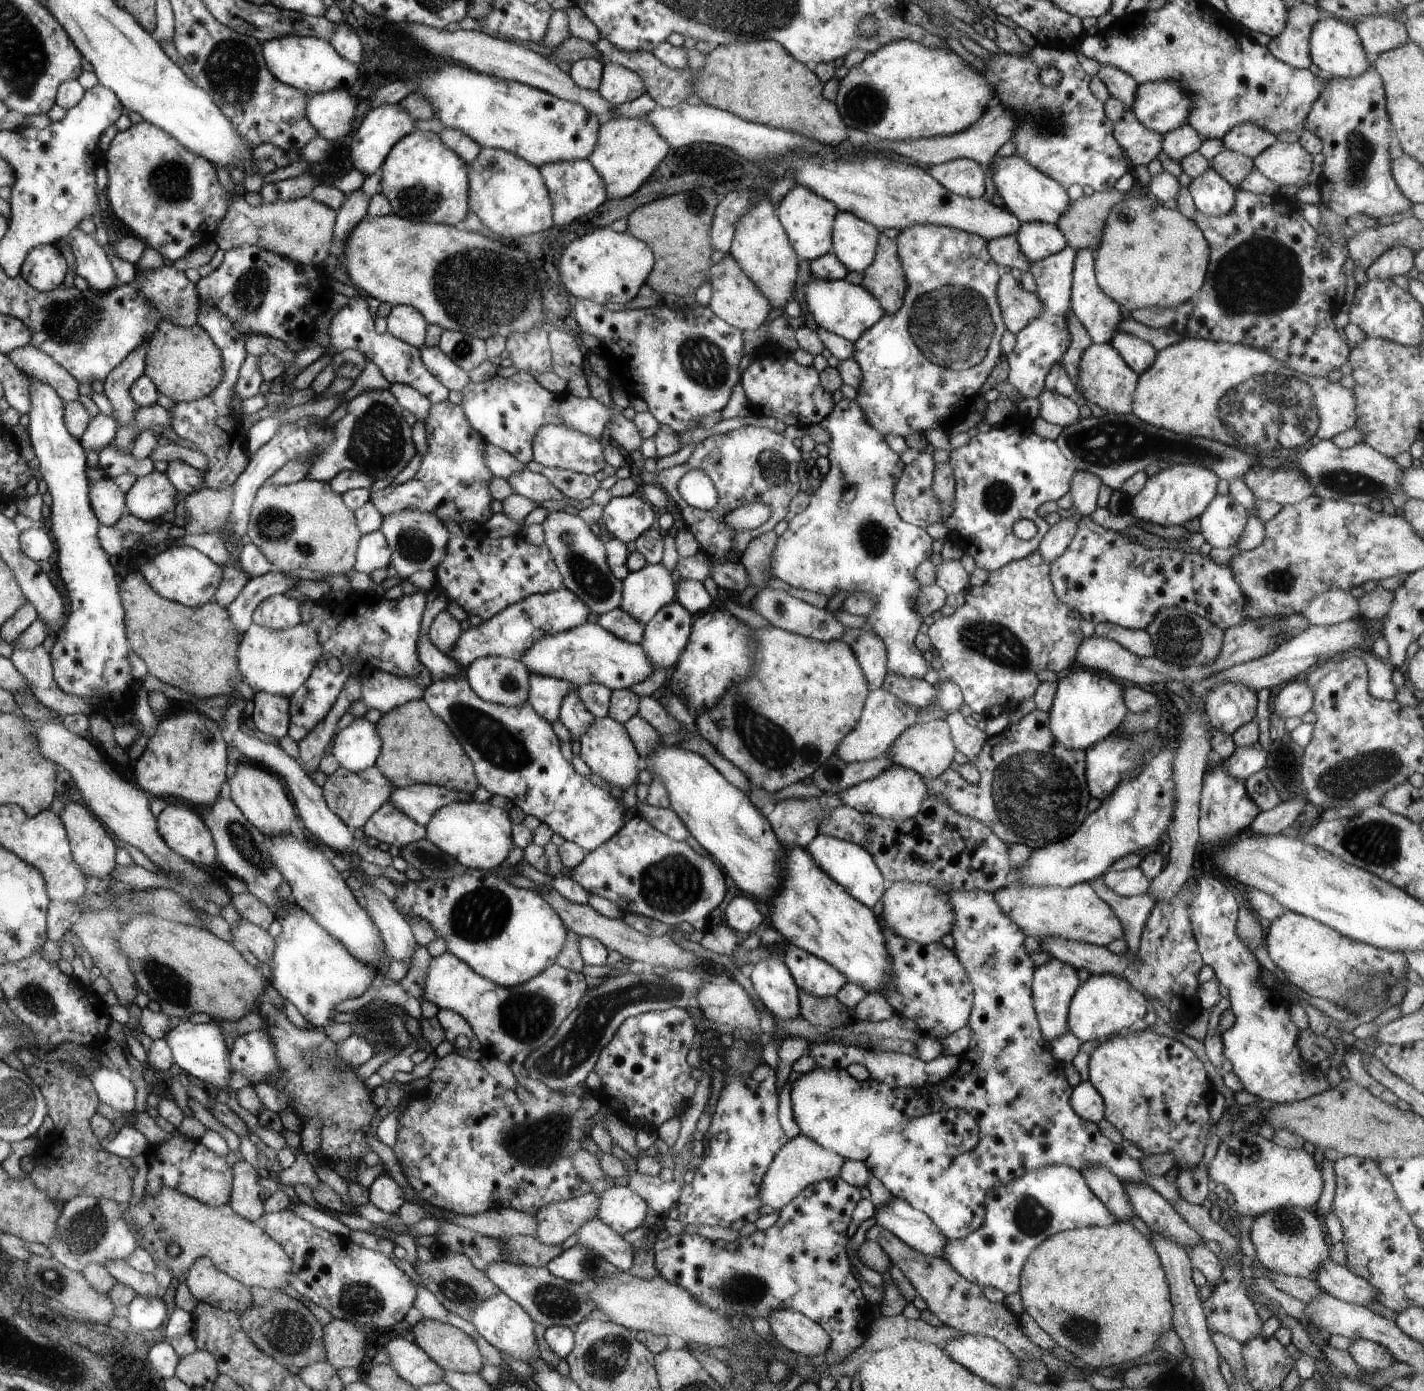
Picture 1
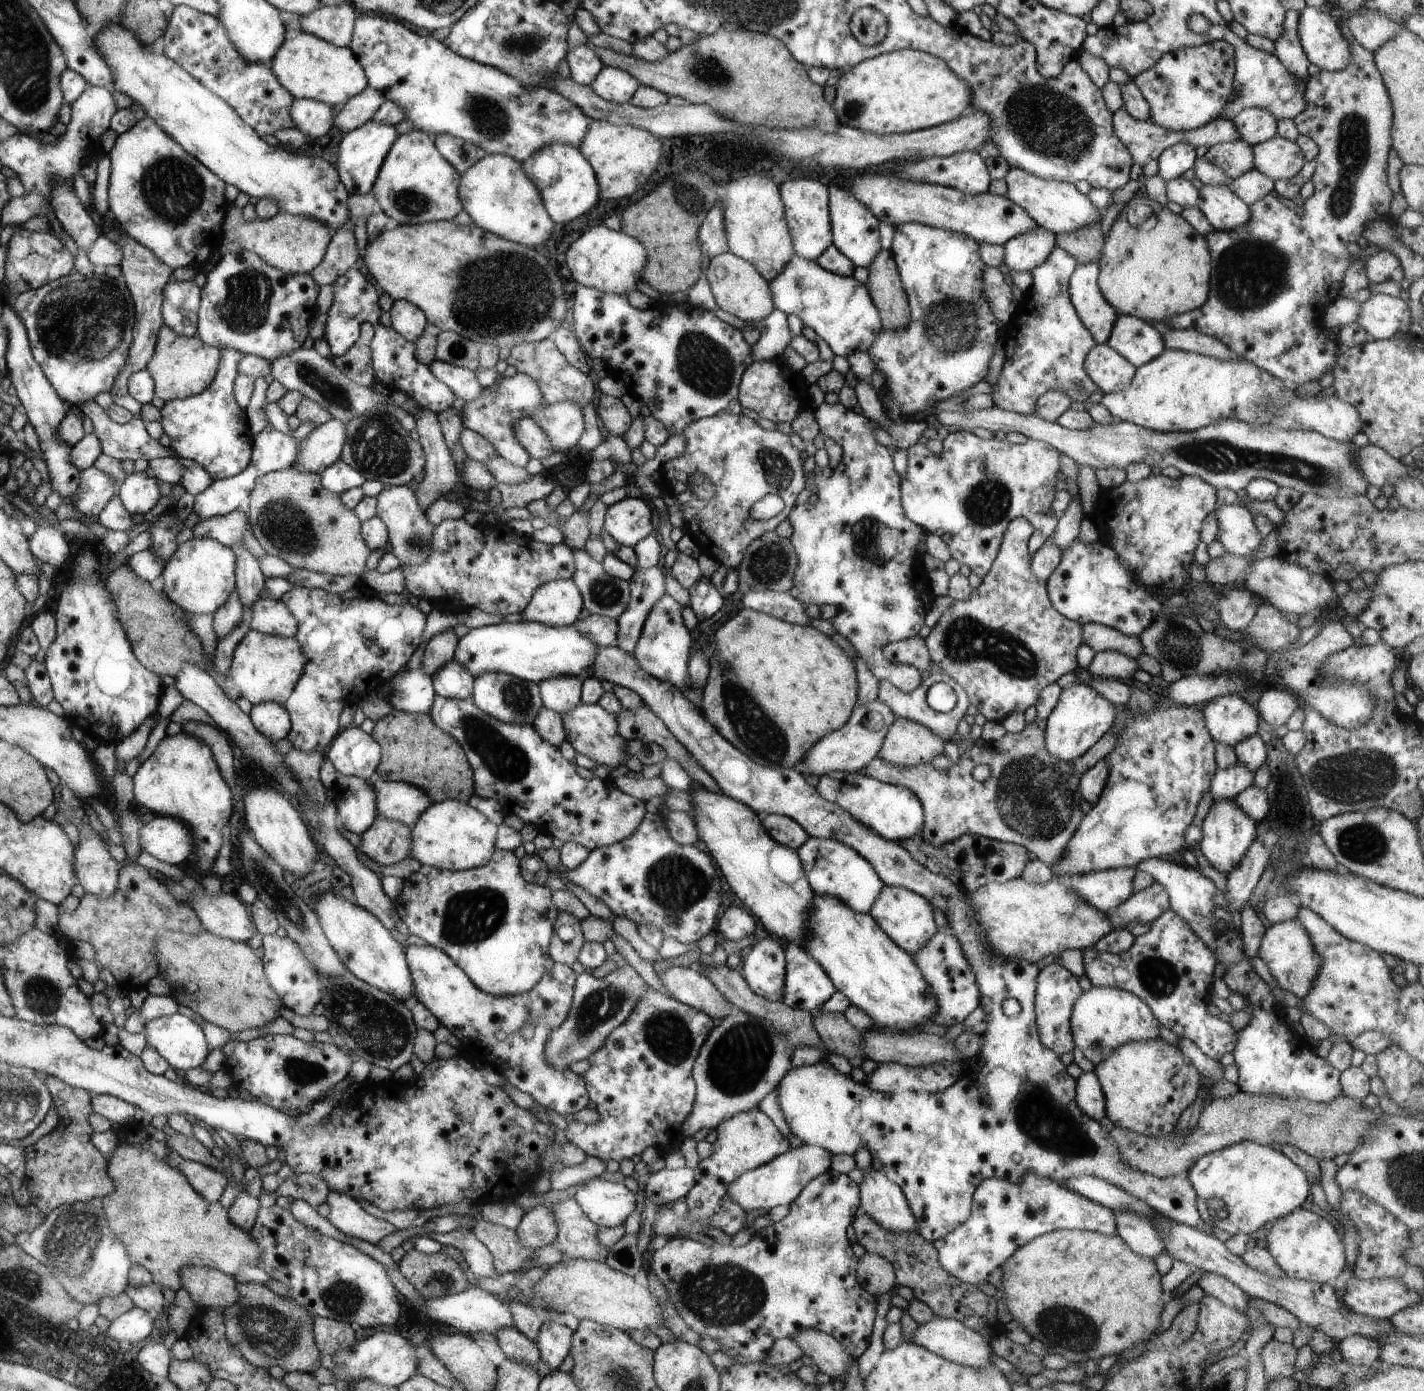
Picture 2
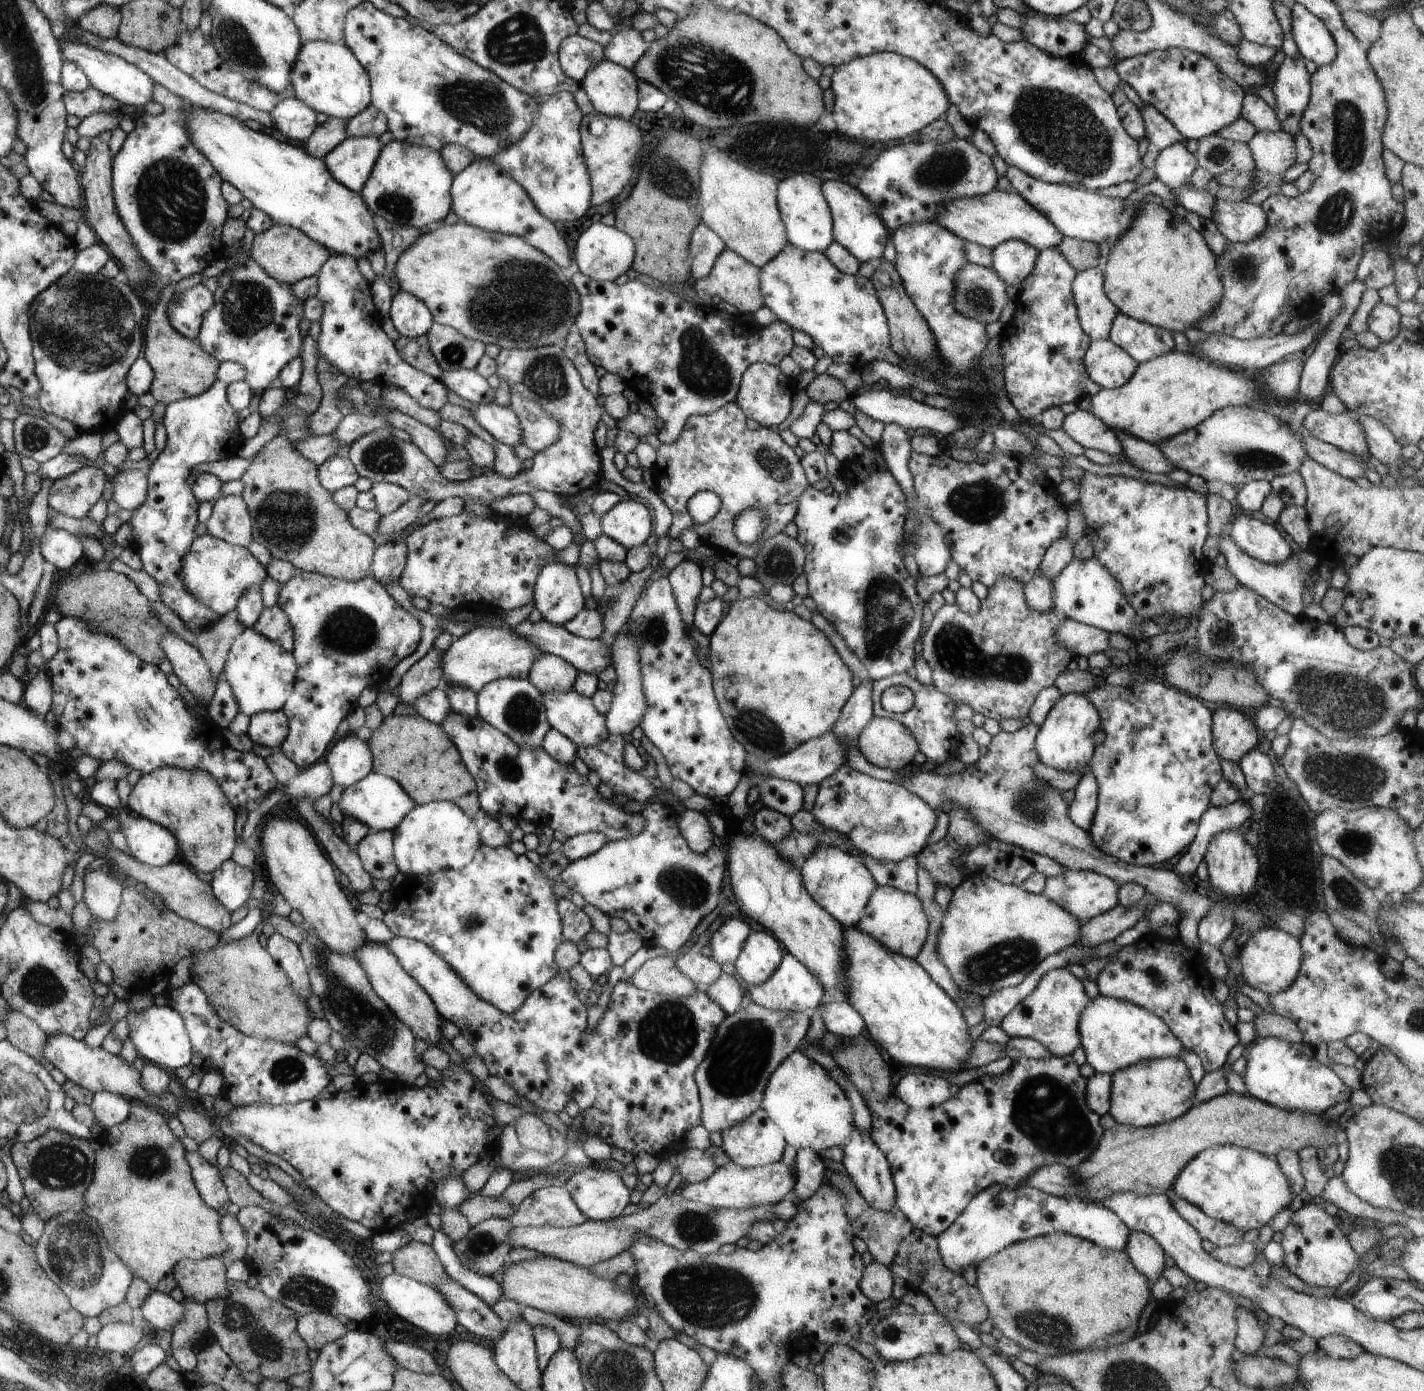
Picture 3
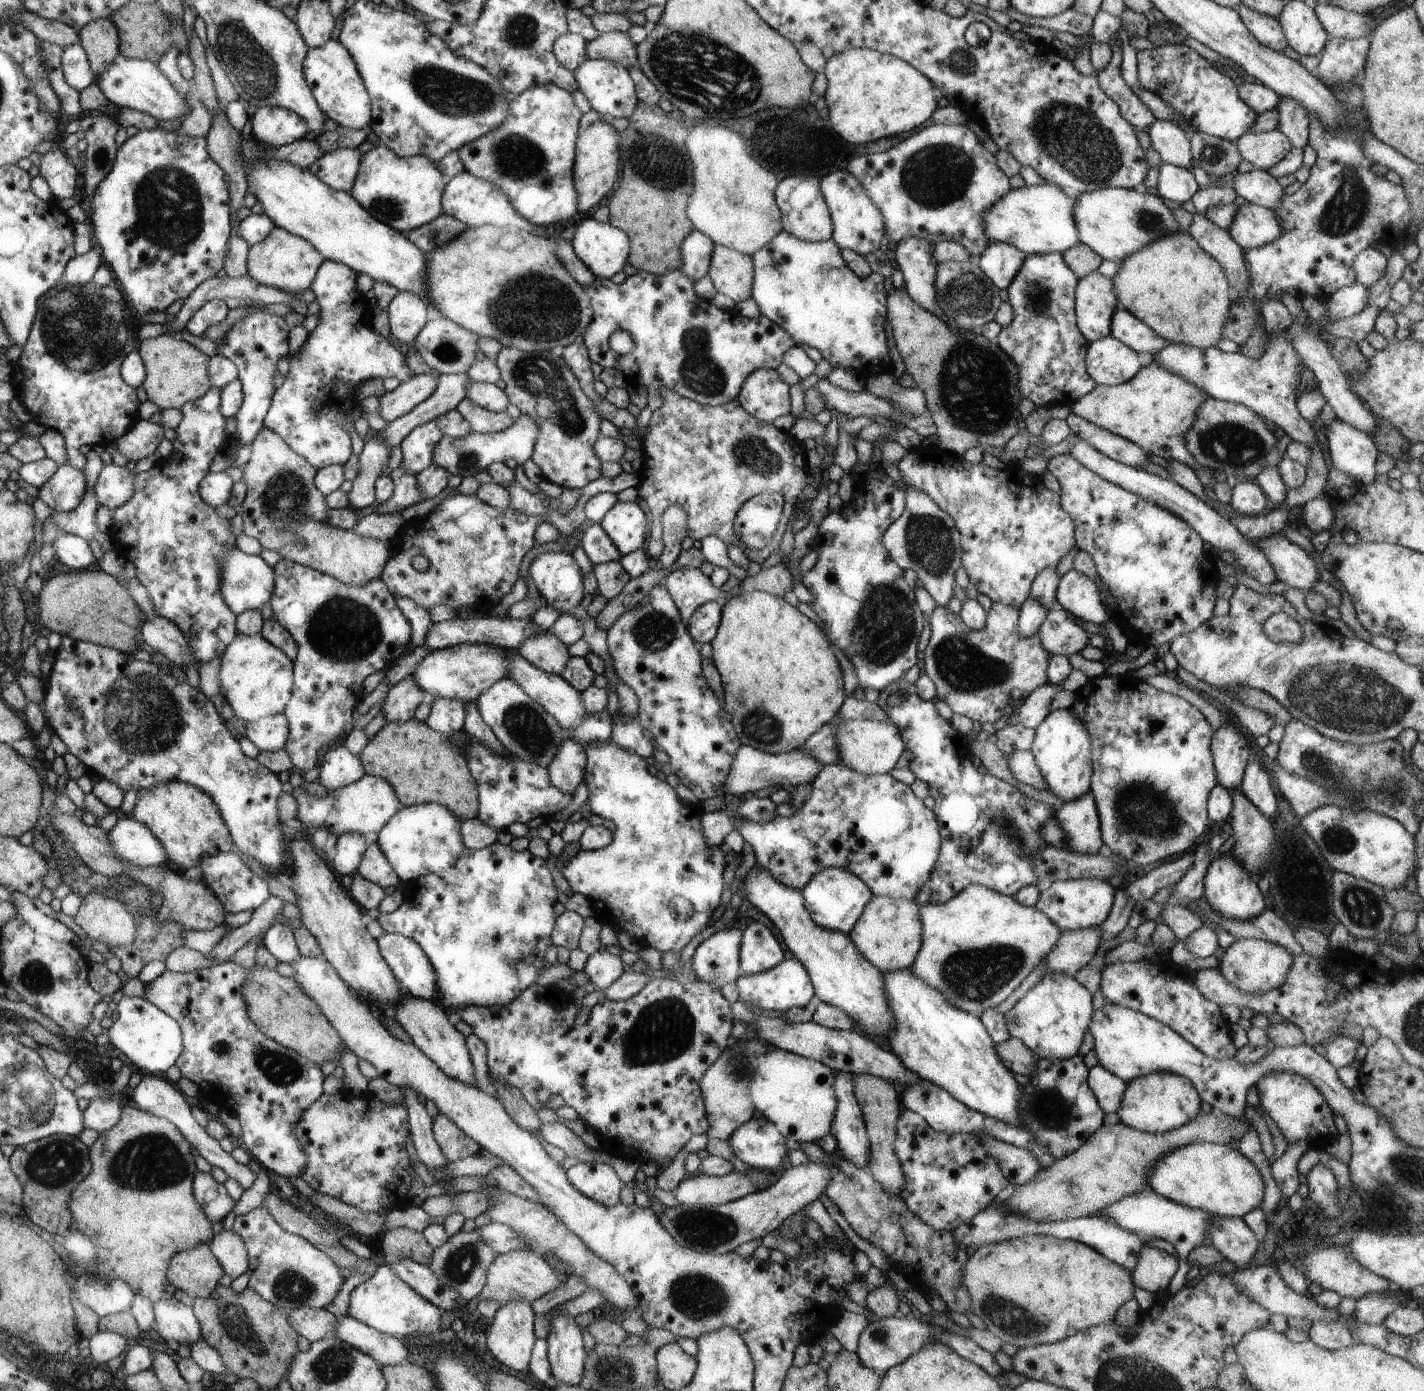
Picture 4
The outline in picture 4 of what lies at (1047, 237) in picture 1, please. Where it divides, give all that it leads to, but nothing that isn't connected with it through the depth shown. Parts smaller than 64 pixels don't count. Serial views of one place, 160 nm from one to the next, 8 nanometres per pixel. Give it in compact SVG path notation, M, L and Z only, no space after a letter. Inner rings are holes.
M993 242L976 261L982 272L1001 290L1010 286L1027 256L1014 245Z

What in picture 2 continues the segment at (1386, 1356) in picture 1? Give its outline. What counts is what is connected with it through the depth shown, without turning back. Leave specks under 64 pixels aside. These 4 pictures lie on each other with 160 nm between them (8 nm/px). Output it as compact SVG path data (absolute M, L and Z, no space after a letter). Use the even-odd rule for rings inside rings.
M1353 1335L1338 1343L1338 1349L1343 1360L1350 1362L1352 1366L1376 1365L1380 1355L1380 1345L1374 1339L1368 1340L1364 1336Z

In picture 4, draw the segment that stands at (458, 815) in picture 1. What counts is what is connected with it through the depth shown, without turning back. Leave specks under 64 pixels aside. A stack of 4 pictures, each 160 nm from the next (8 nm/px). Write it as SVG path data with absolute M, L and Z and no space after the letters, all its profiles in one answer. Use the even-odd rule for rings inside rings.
M420 803L402 807L378 834L377 843L395 868L400 882L407 885L430 873L439 873L453 867L466 851L458 816L444 805Z

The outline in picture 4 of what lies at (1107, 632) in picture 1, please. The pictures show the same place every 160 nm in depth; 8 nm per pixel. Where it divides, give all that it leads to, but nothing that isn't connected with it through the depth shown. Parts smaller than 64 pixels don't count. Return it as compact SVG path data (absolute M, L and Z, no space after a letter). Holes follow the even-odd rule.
M1057 606L1050 610L1037 633L1049 653L1068 658L1088 646L1092 637L1067 610Z

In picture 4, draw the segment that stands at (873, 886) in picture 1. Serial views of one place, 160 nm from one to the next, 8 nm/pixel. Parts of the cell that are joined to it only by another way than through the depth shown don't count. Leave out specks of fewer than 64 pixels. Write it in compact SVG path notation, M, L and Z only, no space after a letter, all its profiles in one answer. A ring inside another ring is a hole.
M840 867L823 868L811 876L810 882L800 891L805 900L805 907L816 924L847 935L858 922L868 901L874 896L862 879L859 879L849 868Z

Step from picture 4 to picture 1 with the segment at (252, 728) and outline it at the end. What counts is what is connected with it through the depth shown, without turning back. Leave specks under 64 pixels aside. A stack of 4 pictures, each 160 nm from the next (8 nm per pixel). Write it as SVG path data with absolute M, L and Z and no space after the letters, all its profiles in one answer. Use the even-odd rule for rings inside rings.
M254 692L248 709L256 728L276 741L284 738L289 729L289 696L269 692Z

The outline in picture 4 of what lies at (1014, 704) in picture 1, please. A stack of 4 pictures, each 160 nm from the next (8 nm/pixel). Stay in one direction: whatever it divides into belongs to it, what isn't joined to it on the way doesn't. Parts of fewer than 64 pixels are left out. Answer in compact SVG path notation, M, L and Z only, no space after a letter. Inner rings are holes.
M992 603L991 610L987 612L984 628L972 630L966 626L960 615L948 607L936 606L931 616L930 640L921 654L924 660L922 672L926 673L934 682L937 696L943 700L956 714L968 716L976 722L990 722L994 724L1011 709L1016 696L1026 697L1029 692L1036 690L1049 682L1047 668L1052 654L1041 643L1038 633L1029 637L1021 637L1018 628L1019 608L1004 603Z

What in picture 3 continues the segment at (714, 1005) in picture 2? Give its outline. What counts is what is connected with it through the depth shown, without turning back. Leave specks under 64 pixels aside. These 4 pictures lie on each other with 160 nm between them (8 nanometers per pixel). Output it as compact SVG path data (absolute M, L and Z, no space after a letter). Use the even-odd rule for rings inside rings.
M670 957L647 960L632 977L625 974L623 980L637 984L638 988L659 995L687 997L697 989L697 984L678 967Z

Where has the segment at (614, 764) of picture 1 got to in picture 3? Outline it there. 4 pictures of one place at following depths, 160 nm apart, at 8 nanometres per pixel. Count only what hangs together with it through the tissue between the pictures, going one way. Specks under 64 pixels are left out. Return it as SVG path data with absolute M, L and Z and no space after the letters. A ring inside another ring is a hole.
M574 690L566 692L545 691L542 693L549 723L564 736L569 737L579 749L596 746L609 735L607 718L595 707L591 697L582 696Z

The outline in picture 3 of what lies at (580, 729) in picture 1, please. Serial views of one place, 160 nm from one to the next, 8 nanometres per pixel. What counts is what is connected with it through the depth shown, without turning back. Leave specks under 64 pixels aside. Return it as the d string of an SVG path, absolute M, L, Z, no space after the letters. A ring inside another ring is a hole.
M542 653L529 672L529 680L541 692L566 692L573 690L579 670L562 657Z

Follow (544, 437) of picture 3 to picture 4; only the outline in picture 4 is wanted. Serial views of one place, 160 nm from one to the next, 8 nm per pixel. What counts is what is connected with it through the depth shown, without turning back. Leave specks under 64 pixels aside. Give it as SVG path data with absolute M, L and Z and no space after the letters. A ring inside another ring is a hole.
M526 413L520 414L512 427L497 433L470 433L464 439L454 439L443 435L433 450L433 464L449 470L453 475L461 477L474 476L480 470L486 469L493 462L502 462L506 458L516 460L522 466L531 458L539 435L539 426L536 421Z

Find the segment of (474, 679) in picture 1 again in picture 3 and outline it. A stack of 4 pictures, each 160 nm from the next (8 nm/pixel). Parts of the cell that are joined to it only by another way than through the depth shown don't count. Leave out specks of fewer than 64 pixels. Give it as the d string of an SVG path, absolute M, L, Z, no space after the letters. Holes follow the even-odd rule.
M504 677L493 680L477 692L477 716L482 720L500 729L506 736L512 737L521 747L541 747L542 739L552 728L549 723L548 712L546 712L542 693L533 685L529 679L513 679Z

